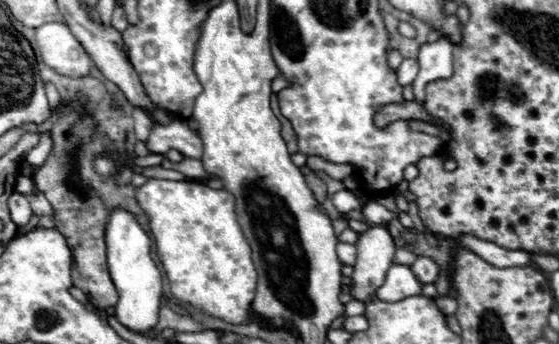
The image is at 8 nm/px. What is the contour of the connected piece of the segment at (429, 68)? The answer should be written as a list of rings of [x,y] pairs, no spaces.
[[[441,38],[437,42],[427,42],[421,46],[421,72],[413,80],[413,92],[415,100],[425,100],[425,84],[439,80],[439,78],[451,78],[453,76],[453,46],[447,38]]]

